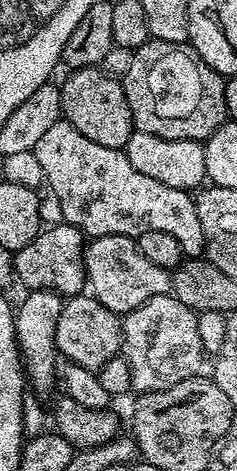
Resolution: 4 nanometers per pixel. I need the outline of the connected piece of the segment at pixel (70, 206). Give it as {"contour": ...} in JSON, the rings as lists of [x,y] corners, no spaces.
{"contour":[[[64,117],[57,120],[51,129],[35,145],[33,155],[39,157],[39,166],[45,174],[44,186],[53,190],[57,198],[57,207],[61,210],[60,218],[72,227],[78,227],[81,234],[86,237],[98,235],[132,235],[134,237],[143,233],[168,233],[175,237],[179,245],[185,250],[186,256],[201,257],[205,253],[205,238],[203,225],[199,225],[196,198],[190,192],[171,189],[171,185],[163,185],[139,173],[139,169],[131,166],[127,161],[124,150],[116,151],[107,145],[95,145],[95,141],[87,141],[75,125],[71,125]]]}

